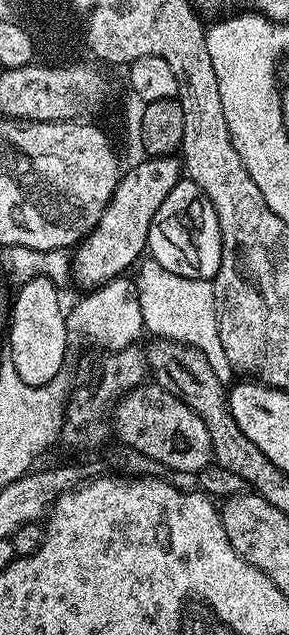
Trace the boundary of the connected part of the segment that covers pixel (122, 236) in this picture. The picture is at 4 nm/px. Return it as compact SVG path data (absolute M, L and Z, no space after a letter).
M178 155L153 156L143 158L140 164L135 164L131 169L124 171L119 177L119 185L111 196L111 201L105 206L101 214L101 222L83 240L79 241L70 257L73 280L83 287L83 290L94 290L108 284L109 281L122 277L123 272L131 263L134 265L147 252L147 239L149 238L149 226L153 226L153 218L157 210L161 210L161 202L169 198L169 190L177 186L185 169Z

